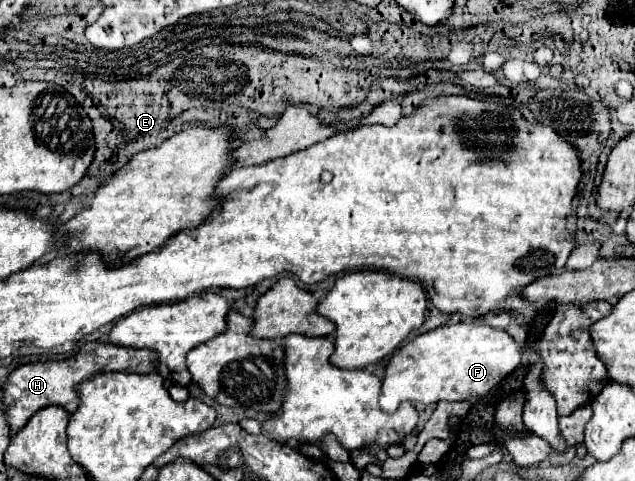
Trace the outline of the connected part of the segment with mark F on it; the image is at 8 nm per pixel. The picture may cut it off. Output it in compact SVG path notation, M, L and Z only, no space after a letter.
M472 321L442 325L408 341L390 357L382 379L380 409L392 413L404 401L432 405L438 401L470 401L486 397L520 365L520 357L518 343L506 331L476 325Z

